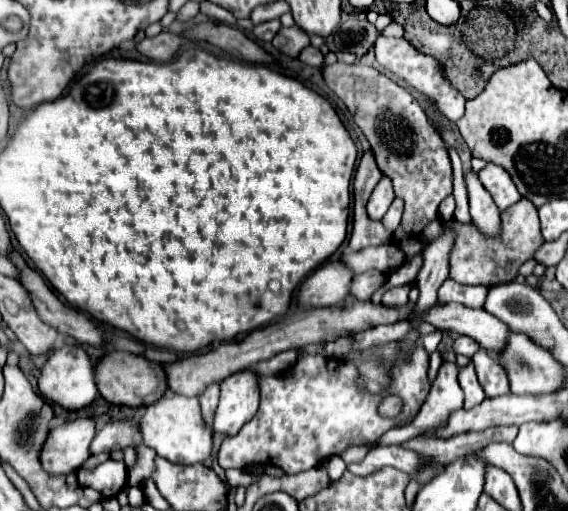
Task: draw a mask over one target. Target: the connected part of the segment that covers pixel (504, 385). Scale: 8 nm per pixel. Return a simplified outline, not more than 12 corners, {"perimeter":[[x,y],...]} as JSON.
{"perimeter":[[485,349],[471,359],[487,397],[509,393],[503,367]]}

